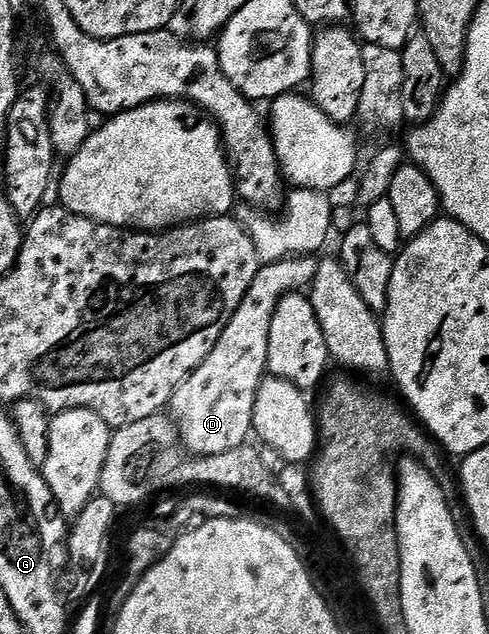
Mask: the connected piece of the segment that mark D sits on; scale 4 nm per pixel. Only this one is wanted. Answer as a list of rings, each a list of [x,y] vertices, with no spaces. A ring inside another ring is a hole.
[[[311,256],[282,258],[279,262],[260,265],[257,276],[253,276],[253,284],[249,284],[249,292],[245,292],[245,300],[241,300],[237,312],[233,312],[233,320],[229,320],[225,332],[221,332],[213,352],[209,352],[203,363],[179,385],[174,398],[171,399],[169,414],[179,430],[179,439],[192,455],[229,452],[244,445],[252,437],[257,392],[268,373],[269,330],[273,324],[273,314],[277,312],[277,304],[285,294],[298,294],[310,287],[318,267],[319,262]]]

